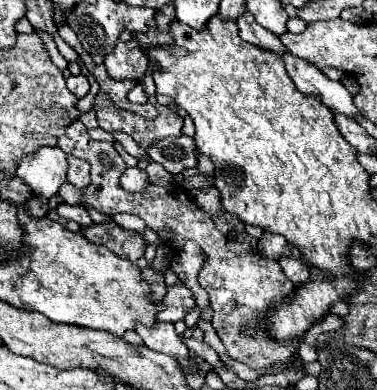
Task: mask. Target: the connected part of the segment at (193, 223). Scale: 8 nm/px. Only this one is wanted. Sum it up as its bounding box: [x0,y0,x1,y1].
[57,121,303,371]

